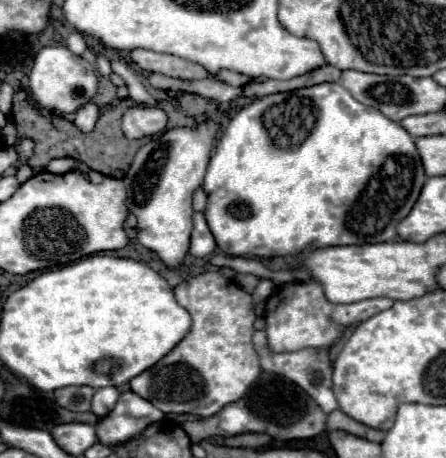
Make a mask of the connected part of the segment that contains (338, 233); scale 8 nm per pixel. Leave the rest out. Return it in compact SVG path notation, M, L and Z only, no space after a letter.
M338 82L316 84L310 88L300 88L298 92L282 92L274 96L266 96L244 106L226 126L226 134L216 144L216 150L210 158L204 192L208 194L208 204L204 210L206 222L218 248L228 256L244 256L244 258L272 258L272 256L294 256L308 250L328 248L328 246L346 246L346 244L370 244L370 242L388 242L396 238L396 226L400 220L408 216L412 206L416 204L422 186L426 184L426 174L422 168L422 160L418 156L414 138L394 120L382 116L376 108L368 108L356 102L350 92Z

